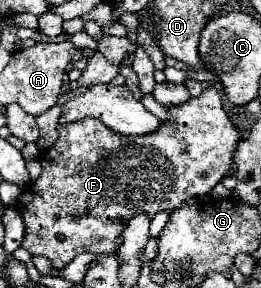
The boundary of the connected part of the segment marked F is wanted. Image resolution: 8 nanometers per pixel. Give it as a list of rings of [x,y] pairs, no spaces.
[[[207,87],[199,97],[191,97],[183,105],[169,107],[167,113],[169,119],[161,121],[157,131],[141,137],[119,135],[99,119],[81,119],[59,125],[59,139],[51,149],[39,155],[43,171],[39,179],[27,187],[25,195],[29,195],[29,199],[17,199],[17,209],[25,223],[21,247],[31,255],[47,257],[51,269],[57,271],[65,269],[81,253],[113,253],[127,221],[139,211],[155,211],[147,213],[149,217],[165,209],[175,211],[189,197],[207,195],[227,173],[233,173],[233,155],[235,145],[239,143],[239,131],[227,117],[219,91]]]

